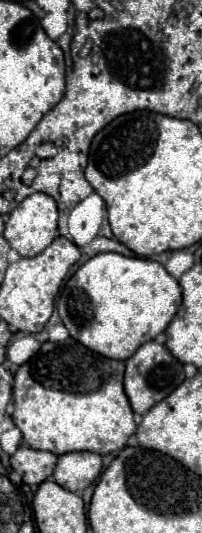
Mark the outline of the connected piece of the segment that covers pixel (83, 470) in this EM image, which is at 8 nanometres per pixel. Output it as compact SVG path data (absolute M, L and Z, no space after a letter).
M68 452L58 458L56 470L54 470L54 480L70 492L80 492L80 490L88 488L98 478L100 472L102 472L100 454Z

